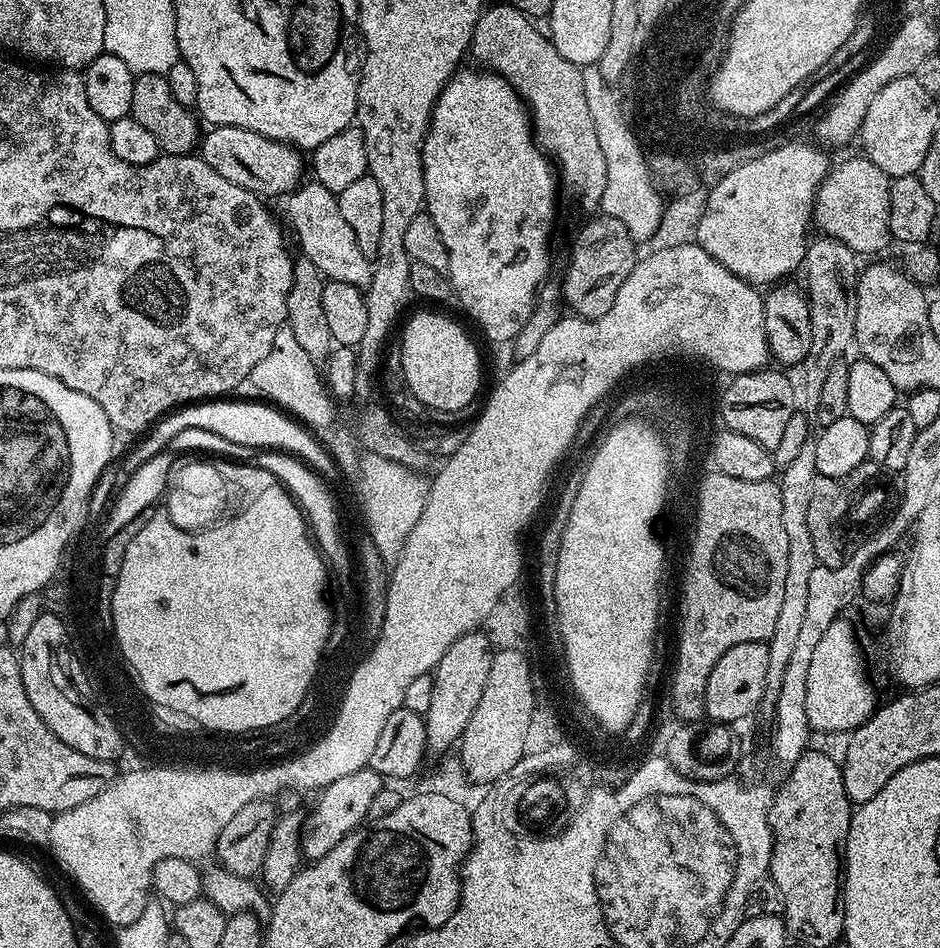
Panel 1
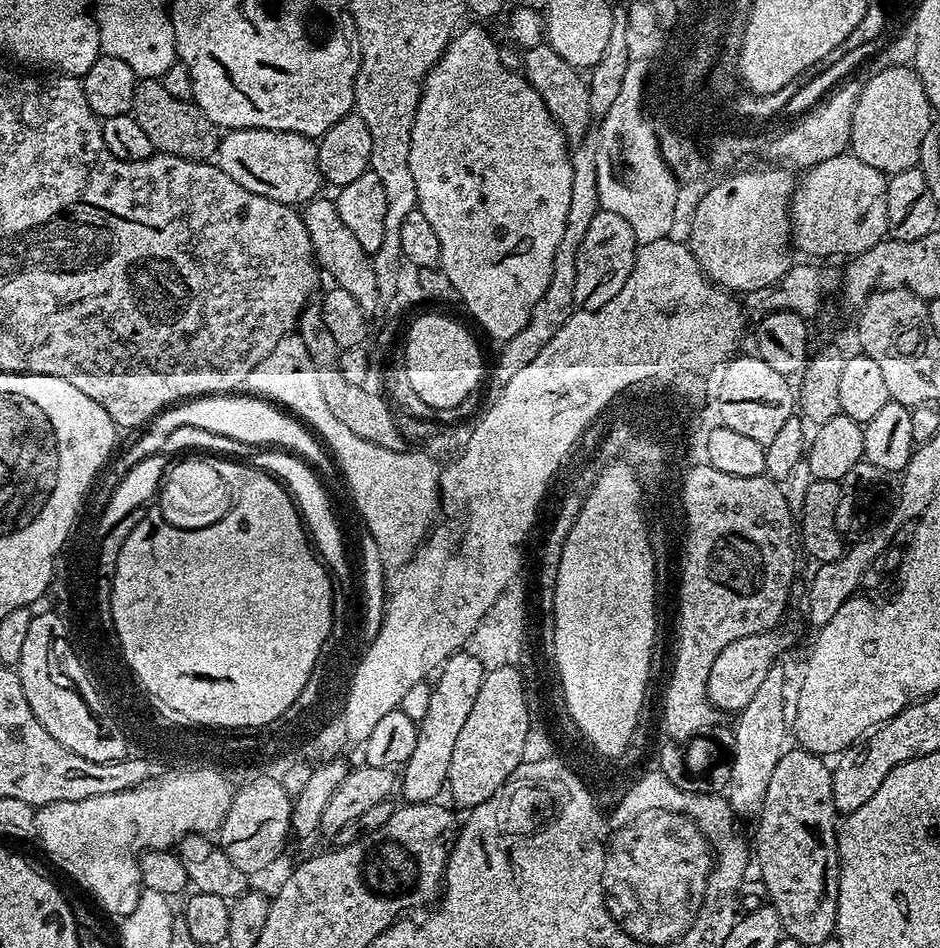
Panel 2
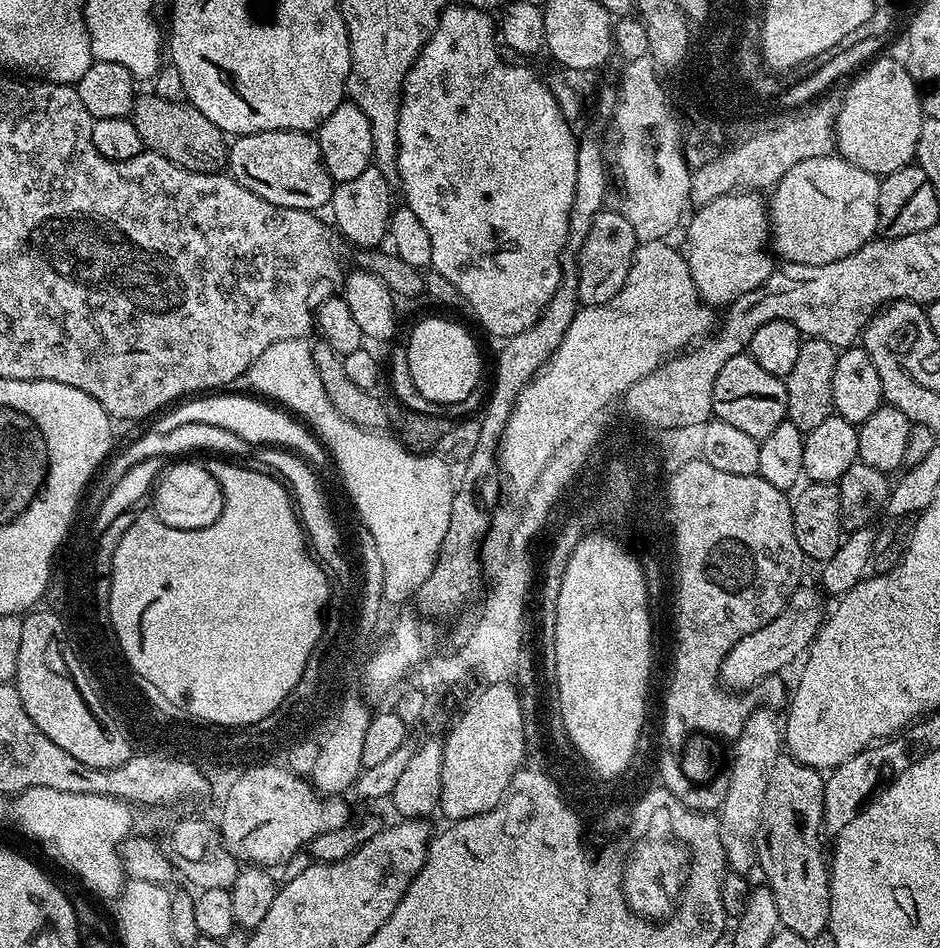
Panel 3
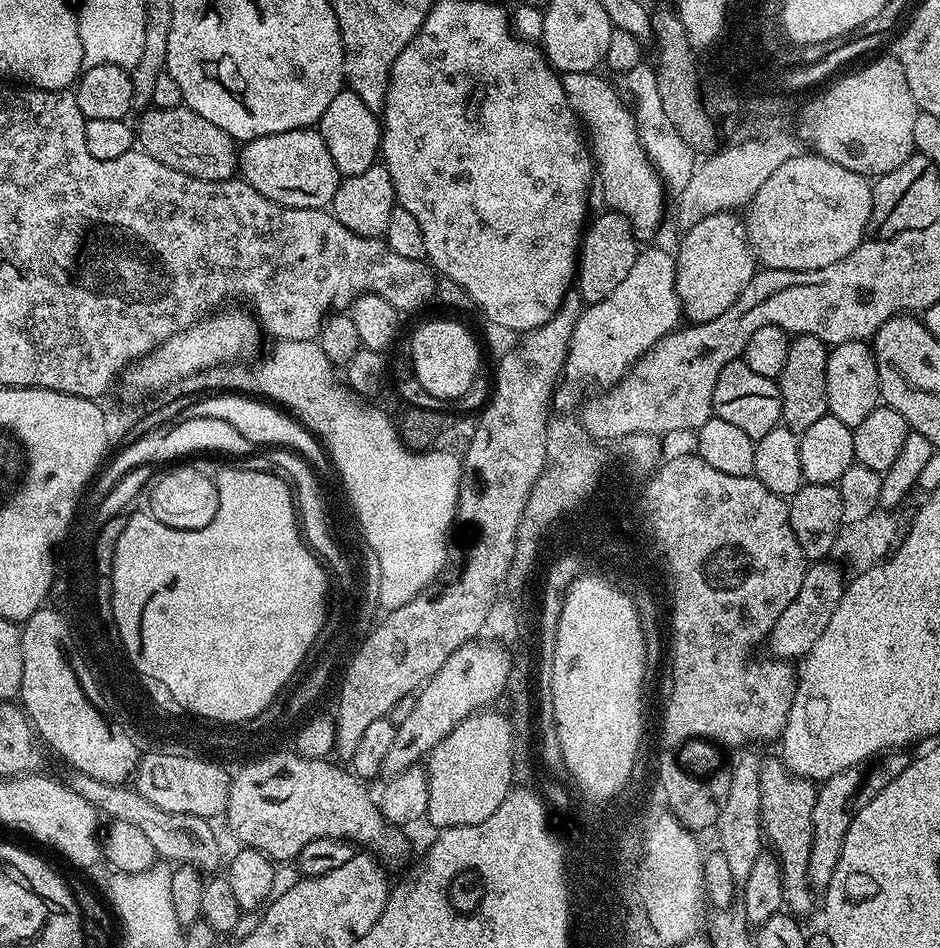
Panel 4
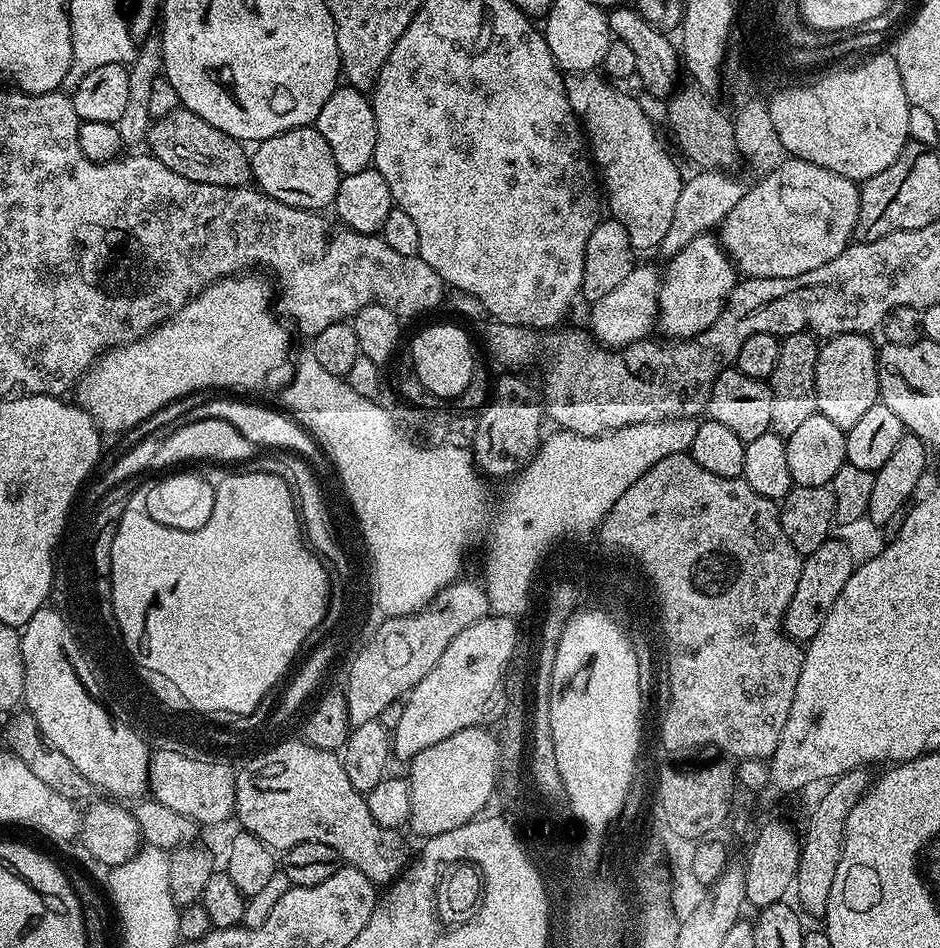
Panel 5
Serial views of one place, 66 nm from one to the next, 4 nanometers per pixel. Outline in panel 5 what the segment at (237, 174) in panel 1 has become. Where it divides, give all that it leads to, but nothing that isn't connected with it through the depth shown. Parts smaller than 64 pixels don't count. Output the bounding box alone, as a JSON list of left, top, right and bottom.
[251,126,341,210]

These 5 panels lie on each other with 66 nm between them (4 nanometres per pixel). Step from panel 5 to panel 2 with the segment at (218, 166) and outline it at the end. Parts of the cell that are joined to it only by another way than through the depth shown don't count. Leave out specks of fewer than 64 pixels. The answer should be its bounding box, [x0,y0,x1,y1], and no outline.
[130,80,221,162]

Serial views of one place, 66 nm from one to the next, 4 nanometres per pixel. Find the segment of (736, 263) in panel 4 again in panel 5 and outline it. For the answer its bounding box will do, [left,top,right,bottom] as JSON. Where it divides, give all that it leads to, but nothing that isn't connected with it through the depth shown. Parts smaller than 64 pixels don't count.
[658,234,738,341]

